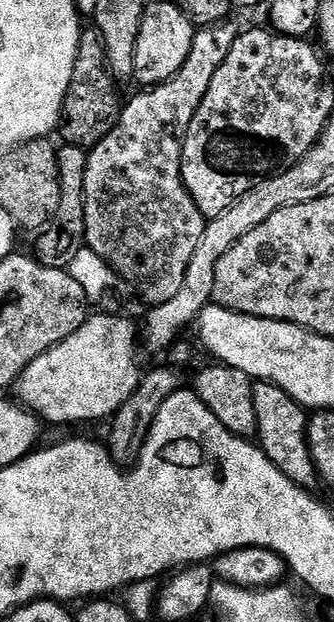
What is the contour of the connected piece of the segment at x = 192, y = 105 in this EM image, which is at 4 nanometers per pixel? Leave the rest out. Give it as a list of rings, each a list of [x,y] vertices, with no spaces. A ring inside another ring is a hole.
[[[232,21],[213,23],[211,27],[200,27],[194,37],[194,45],[190,49],[190,57],[186,57],[186,65],[182,65],[182,69],[178,69],[178,73],[174,73],[174,77],[170,77],[170,81],[151,89],[141,90],[139,92],[141,95],[134,96],[129,103],[127,100],[123,104],[119,123],[114,125],[114,129],[110,129],[110,133],[106,133],[106,137],[102,137],[102,141],[98,141],[96,147],[88,151],[88,164],[84,174],[84,212],[86,213],[84,242],[90,250],[98,253],[98,257],[102,257],[102,261],[109,263],[117,276],[123,282],[125,279],[148,302],[148,305],[165,303],[170,301],[170,297],[177,295],[178,289],[182,289],[182,281],[186,281],[186,273],[190,269],[190,261],[194,261],[194,249],[198,249],[198,241],[202,241],[206,220],[204,214],[198,209],[198,205],[194,205],[194,201],[190,197],[182,177],[184,138],[190,129],[190,121],[194,121],[194,113],[198,113],[198,105],[202,105],[202,97],[206,97],[206,89],[210,89],[210,81],[214,81],[214,73],[218,73],[218,65],[222,65],[222,61],[226,61],[226,53],[230,53],[230,45],[234,45],[237,34],[238,27],[235,27]]]

